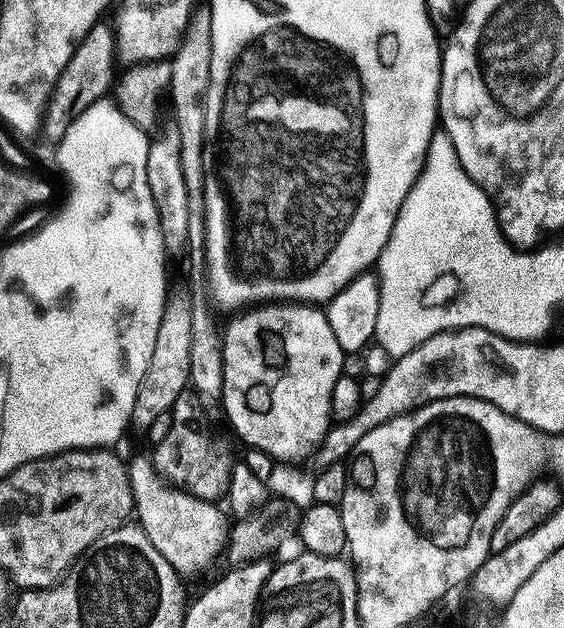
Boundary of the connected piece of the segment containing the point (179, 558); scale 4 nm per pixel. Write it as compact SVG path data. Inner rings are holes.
M143 454L127 462L127 475L133 492L133 511L137 525L153 543L153 548L169 560L169 564L180 576L195 574L215 562L215 557L224 552L228 545L228 515L218 510L215 502L207 502L187 493L181 488L173 488L155 470L154 461ZM139 517L139 518L138 518ZM227 517L227 518L226 518Z

